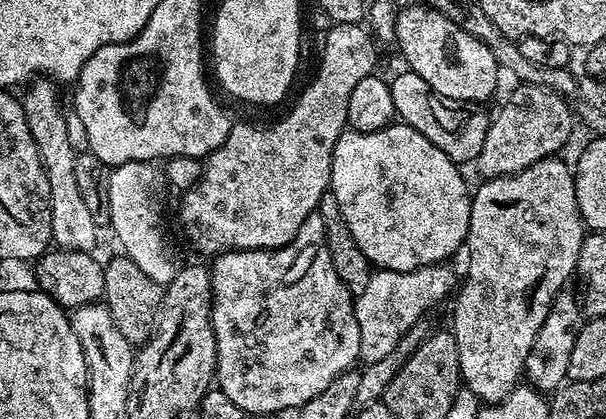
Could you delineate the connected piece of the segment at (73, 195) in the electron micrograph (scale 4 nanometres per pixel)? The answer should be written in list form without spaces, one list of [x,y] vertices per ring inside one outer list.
[[[37,78],[24,89],[26,92],[25,98],[23,97],[27,126],[39,150],[39,158],[47,174],[47,186],[51,186],[52,243],[57,248],[93,252],[96,249],[99,226],[91,218],[83,198],[79,198],[79,186],[75,182],[75,162],[79,153],[71,148],[67,140],[67,122],[65,121],[67,112],[65,108],[61,109],[61,92],[57,88],[60,88],[58,81]]]

